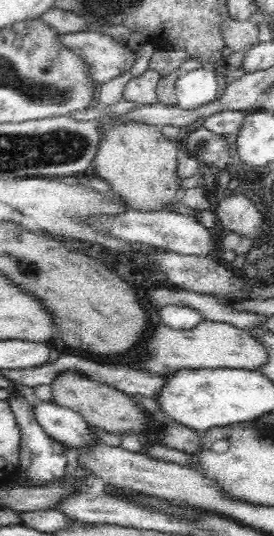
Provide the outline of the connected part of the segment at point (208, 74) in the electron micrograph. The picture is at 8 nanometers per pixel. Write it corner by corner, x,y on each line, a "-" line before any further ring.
196,68
181,74
174,83
178,107
191,111
214,101
217,80
209,68

